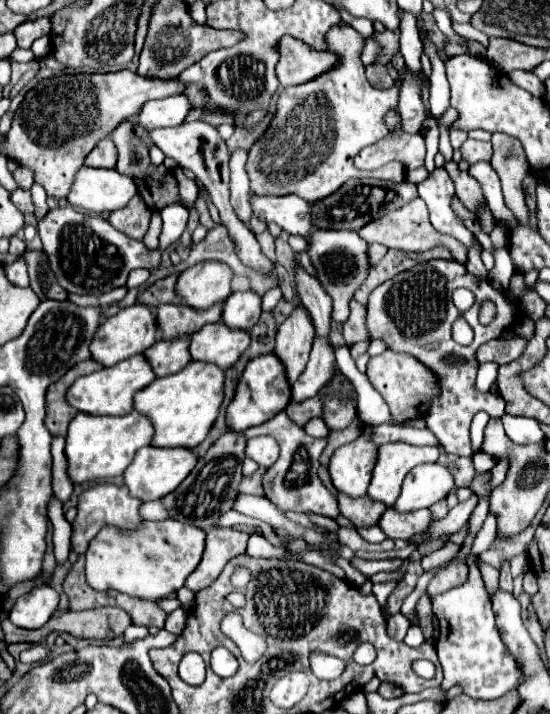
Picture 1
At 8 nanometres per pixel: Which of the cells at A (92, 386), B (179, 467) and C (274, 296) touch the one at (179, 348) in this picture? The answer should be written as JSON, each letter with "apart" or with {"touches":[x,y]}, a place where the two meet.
{"A":{"touches":[149,364]},"B":"apart","C":"apart"}

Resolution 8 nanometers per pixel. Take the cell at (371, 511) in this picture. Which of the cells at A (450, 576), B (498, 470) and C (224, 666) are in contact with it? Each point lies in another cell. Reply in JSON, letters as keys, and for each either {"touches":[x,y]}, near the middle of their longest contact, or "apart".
{"A":"apart","B":"apart","C":"apart"}

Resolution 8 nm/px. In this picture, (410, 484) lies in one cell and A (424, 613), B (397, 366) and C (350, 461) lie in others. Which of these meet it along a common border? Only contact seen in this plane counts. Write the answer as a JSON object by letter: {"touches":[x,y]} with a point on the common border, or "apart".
{"A":"apart","B":"apart","C":"apart"}

